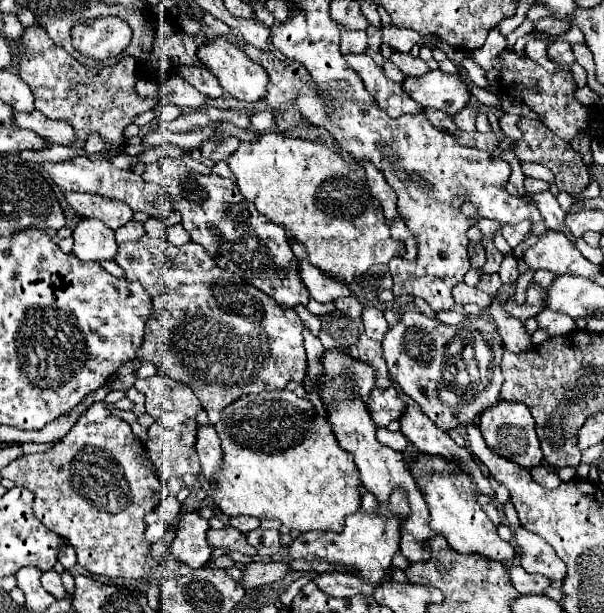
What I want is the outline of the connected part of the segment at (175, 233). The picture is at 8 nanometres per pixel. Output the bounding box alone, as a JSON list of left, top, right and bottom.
[168,224,190,246]

